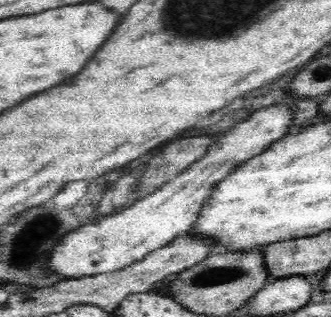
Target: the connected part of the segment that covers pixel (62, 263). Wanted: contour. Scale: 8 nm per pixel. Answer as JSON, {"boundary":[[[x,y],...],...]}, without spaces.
{"boundary":[[[282,102],[255,110],[247,120],[237,123],[228,133],[208,148],[206,155],[188,166],[150,195],[133,200],[121,212],[113,212],[101,218],[90,217],[88,223],[72,230],[53,250],[48,266],[52,272],[66,279],[79,279],[129,267],[143,256],[168,245],[181,232],[189,232],[197,222],[201,206],[209,200],[213,186],[223,180],[233,166],[261,154],[271,144],[281,140],[289,132],[293,120],[293,105]]]}

